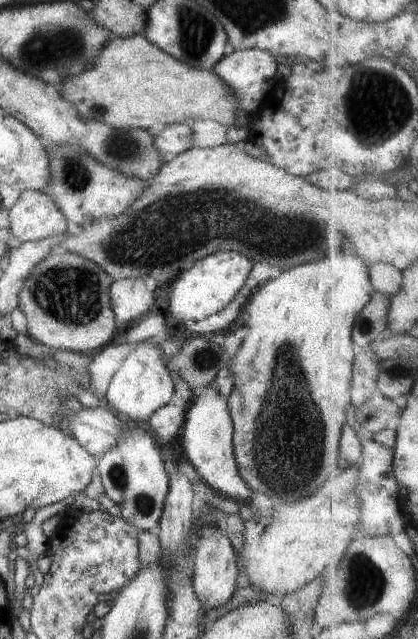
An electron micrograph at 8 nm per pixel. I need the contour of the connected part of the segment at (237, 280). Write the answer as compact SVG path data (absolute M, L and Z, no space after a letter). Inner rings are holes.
M213 251L211 255L198 259L191 269L182 274L171 284L166 284L161 291L161 302L165 304L165 312L171 324L183 325L187 320L199 321L225 308L245 286L250 271L254 266L249 260L236 251Z

